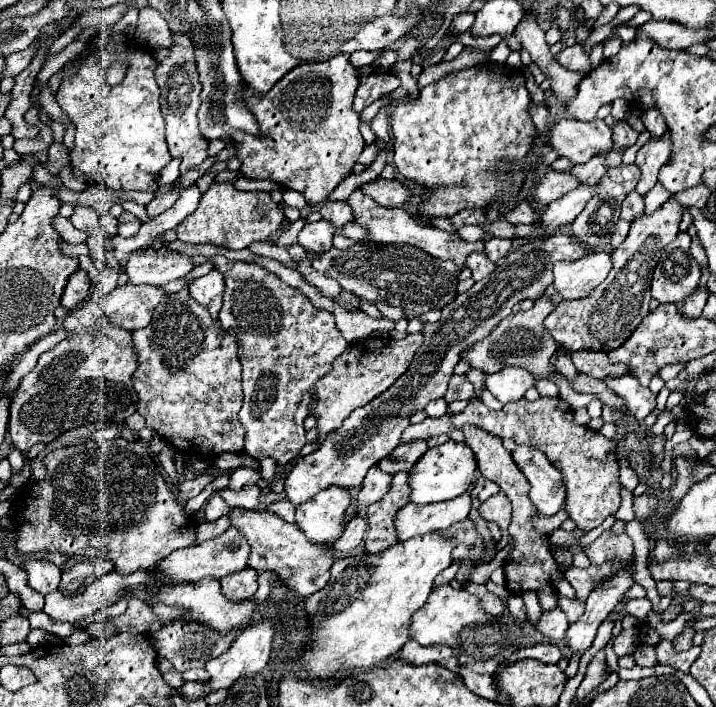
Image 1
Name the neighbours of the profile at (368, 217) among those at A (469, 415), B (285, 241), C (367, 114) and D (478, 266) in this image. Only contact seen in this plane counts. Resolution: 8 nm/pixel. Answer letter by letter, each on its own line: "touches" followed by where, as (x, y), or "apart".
A: apart
B: apart
C: apart
D: touches (471, 253)

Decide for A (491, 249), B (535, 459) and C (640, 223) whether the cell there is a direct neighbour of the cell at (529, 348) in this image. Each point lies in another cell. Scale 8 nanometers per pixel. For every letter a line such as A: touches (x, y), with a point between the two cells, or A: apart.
A: apart
B: apart
C: touches (548, 329)

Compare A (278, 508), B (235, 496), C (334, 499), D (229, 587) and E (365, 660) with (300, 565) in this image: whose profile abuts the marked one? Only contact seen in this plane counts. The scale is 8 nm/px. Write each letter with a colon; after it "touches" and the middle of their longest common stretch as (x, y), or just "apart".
A: touches (280, 516)
B: touches (242, 507)
C: touches (308, 539)
D: touches (253, 569)
E: touches (325, 582)

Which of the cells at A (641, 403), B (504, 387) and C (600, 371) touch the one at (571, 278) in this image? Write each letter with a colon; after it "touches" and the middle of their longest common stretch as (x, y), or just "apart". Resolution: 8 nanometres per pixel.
A: apart
B: apart
C: apart

